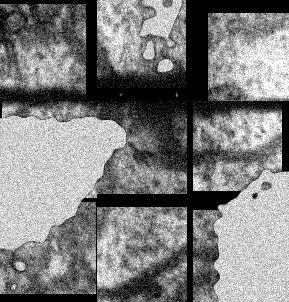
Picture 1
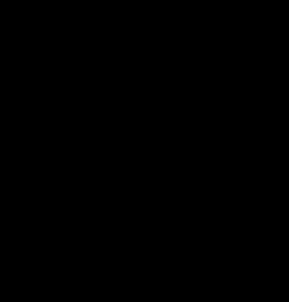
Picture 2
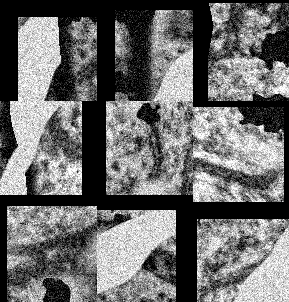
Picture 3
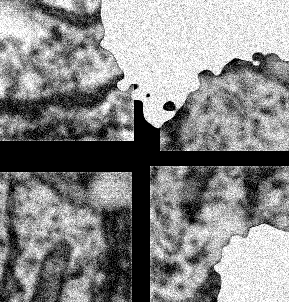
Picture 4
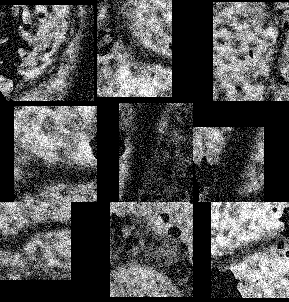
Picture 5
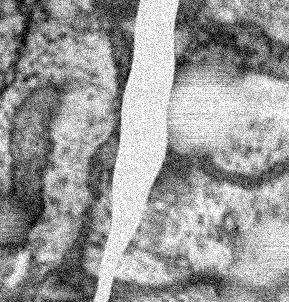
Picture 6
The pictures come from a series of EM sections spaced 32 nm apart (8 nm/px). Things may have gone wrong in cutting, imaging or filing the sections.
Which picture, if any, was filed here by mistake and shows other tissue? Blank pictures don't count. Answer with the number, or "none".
none

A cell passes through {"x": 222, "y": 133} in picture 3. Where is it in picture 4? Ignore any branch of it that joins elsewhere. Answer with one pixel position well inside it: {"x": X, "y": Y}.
{"x": 246, "y": 126}

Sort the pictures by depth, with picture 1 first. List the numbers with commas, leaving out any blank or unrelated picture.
1, 3, 4, 5, 6

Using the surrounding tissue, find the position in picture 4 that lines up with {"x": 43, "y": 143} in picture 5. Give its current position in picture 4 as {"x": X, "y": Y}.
{"x": 0, "y": 87}

